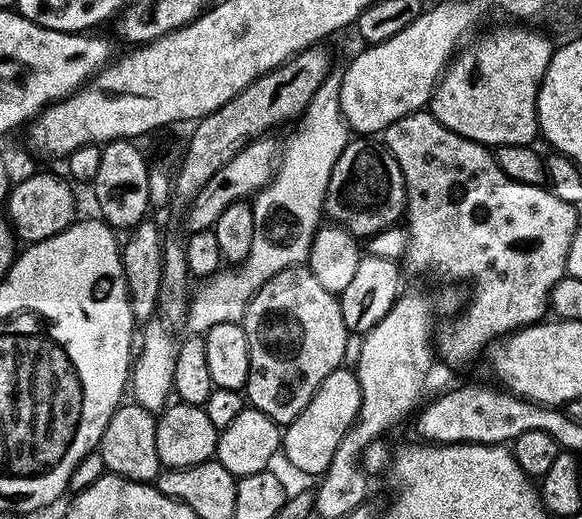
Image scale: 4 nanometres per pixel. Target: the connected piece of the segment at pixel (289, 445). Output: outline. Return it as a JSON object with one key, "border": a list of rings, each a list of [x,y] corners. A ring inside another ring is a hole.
{"border":[[[342,366],[336,368],[315,390],[311,402],[303,406],[303,410],[290,424],[284,425],[281,434],[280,451],[285,452],[289,464],[298,468],[305,476],[320,477],[328,472],[331,462],[335,458],[335,450],[339,450],[339,442],[357,421],[361,409],[361,391],[357,381],[357,373],[352,367]]]}

